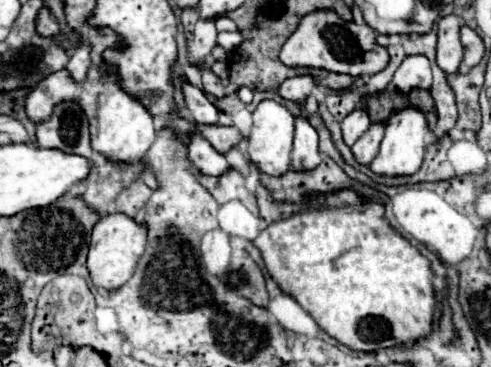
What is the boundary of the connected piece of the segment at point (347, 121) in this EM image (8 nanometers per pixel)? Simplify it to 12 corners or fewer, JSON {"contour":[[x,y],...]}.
{"contour":[[354,109],[342,121],[348,147],[368,129],[368,113]]}

